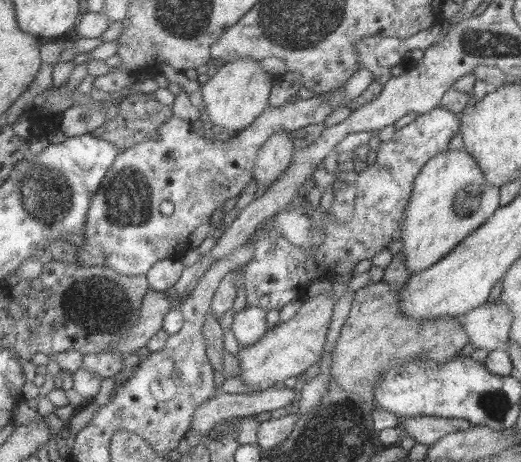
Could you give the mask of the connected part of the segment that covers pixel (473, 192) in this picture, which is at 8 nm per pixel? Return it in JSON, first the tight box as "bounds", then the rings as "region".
{"bounds":[400,149,501,273],"region":[[[464,149],[435,155],[417,175],[409,199],[400,238],[404,243],[401,252],[405,252],[411,273],[436,264],[501,207],[500,187],[487,183],[477,161]]]}

